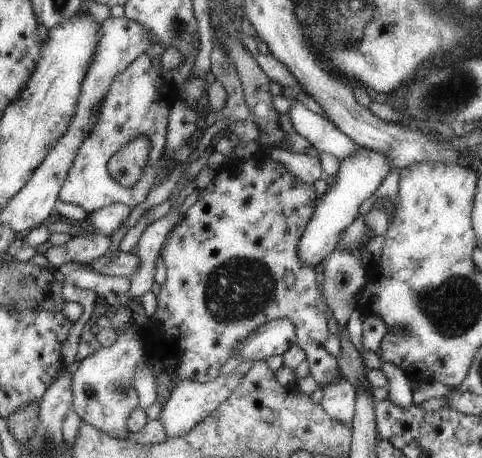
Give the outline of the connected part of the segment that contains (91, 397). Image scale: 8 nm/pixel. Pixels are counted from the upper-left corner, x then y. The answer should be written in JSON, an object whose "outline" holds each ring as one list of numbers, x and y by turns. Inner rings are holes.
{"outline":[[133,325,121,329,118,339,109,348,99,348,80,362,73,374,74,410,85,422,117,439,127,439,128,415,138,407,137,392,132,386,135,364,145,356,140,331]]}

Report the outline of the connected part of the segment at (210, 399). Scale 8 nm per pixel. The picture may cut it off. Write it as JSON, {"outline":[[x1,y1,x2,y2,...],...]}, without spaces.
{"outline":[[235,369,218,376,207,383,197,383,182,379,170,392,168,400,161,405,158,422,168,438,179,437,192,430,192,427,206,418,239,385,240,376]]}

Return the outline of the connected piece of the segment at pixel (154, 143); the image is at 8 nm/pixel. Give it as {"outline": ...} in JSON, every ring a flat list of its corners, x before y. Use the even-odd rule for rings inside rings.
{"outline":[[139,54,127,66,127,70,117,74,115,82,111,85,110,92,102,103,96,126,79,150,74,166,71,166,70,174,60,193,61,201,79,205,87,214,116,203,125,204,130,208,141,203,147,196,149,186,152,186,153,176,156,176,155,164,157,164,157,160,160,160,159,156,163,154,163,152,154,151,163,150,163,142,166,142,165,124,168,124,169,104,171,104,169,86,163,84,161,76,151,66,147,54],[141,136,150,141,153,160,146,161,146,167,141,177,135,182,135,192,129,192,129,188,122,186,110,174,109,162,118,154,119,150,127,147,130,141]]}

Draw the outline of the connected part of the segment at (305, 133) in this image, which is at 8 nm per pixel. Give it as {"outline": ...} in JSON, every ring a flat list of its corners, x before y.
{"outline":[[287,91,284,95,289,96,289,99,296,98,293,107,287,111,293,129,317,151,329,153,341,162,343,158,349,158,359,148,349,136,340,132,325,116,313,114,305,106,299,104,296,91]]}

